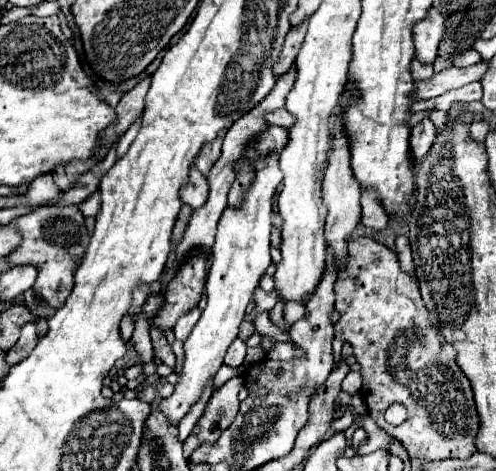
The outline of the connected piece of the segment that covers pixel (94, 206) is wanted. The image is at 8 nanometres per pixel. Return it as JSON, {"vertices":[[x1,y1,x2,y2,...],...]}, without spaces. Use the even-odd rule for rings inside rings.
{"vertices":[[96,191,94,193,94,197,90,197,90,201,84,201,82,205,80,205,80,211,82,211,82,215,84,217,94,217,96,213,100,210,100,193]]}

